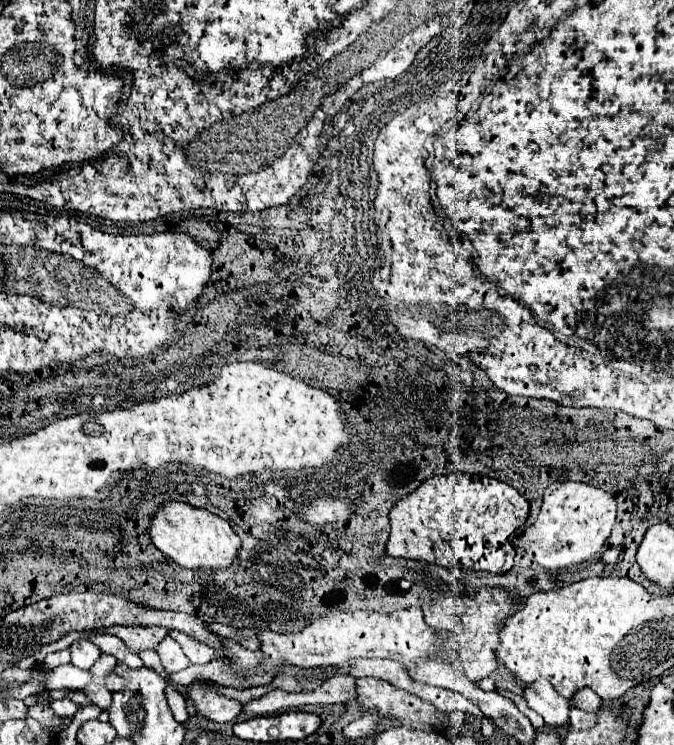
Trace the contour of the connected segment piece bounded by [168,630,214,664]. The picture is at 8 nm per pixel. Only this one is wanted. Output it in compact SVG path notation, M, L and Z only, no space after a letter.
M172 630L168 636L174 638L180 644L184 654L192 660L192 664L206 664L206 662L210 662L214 658L214 650L210 650L202 642L196 642L194 638L186 638L186 634L178 634L176 630Z

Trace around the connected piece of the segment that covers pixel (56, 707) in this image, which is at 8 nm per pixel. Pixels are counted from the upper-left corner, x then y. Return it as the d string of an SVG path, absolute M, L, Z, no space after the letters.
M70 698L54 700L54 702L50 704L50 708L54 710L54 714L56 714L56 716L74 716L74 714L76 714L76 710L78 710L78 706L76 706Z

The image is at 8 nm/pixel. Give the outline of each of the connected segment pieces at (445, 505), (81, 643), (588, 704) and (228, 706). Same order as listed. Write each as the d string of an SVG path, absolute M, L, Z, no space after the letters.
M472 474L434 476L390 510L392 528L386 552L392 558L412 558L446 568L506 574L516 556L508 538L528 520L528 514L526 498L506 482Z
M78 640L70 646L72 650L72 664L80 670L90 670L94 666L94 662L100 658L100 648L94 646L92 642L86 640Z
M582 688L580 692L576 692L572 696L572 704L578 706L580 710L586 710L586 712L598 712L600 706L602 706L602 700L592 690Z
M198 684L190 686L188 696L194 700L196 710L214 722L230 722L242 712L240 702L230 700L226 696L220 696L208 688L200 688Z

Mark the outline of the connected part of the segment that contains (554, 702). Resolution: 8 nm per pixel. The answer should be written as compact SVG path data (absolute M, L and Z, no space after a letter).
M540 678L538 682L534 682L534 686L526 686L524 698L528 706L544 718L546 726L562 728L570 724L570 702L558 696L548 680Z

